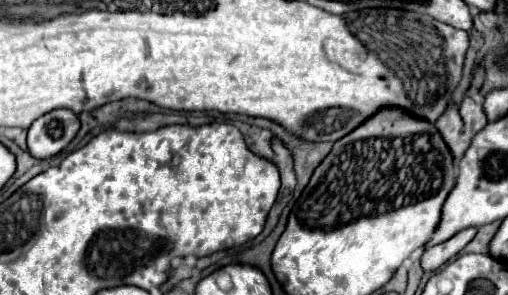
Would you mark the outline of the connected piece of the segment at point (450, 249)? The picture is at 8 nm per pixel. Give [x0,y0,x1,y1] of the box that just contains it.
[420,228,476,272]

